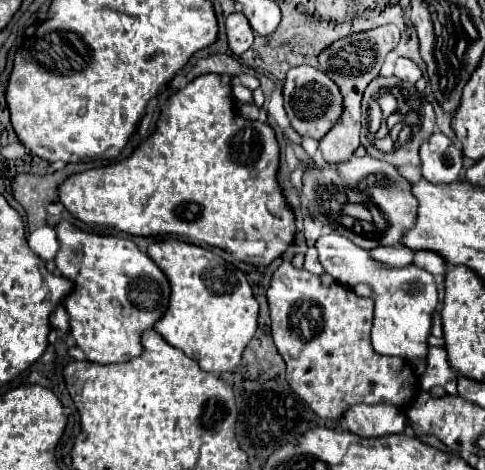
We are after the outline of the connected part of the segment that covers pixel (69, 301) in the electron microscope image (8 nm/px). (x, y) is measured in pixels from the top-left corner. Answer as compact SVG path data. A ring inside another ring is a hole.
M66 220L54 225L60 237L56 267L72 279L74 289L62 299L68 313L70 335L88 361L108 365L128 361L142 353L140 333L152 329L168 307L170 287L162 271L128 237L96 235L76 229Z

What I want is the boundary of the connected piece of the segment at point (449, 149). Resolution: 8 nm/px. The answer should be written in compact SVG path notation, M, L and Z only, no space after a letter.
M434 131L420 145L422 175L430 183L452 183L462 171L462 151L440 131Z

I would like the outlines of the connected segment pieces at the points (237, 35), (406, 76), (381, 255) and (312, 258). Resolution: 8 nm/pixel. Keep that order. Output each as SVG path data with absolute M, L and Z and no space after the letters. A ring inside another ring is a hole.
M232 13L226 17L226 37L228 47L234 55L242 55L246 49L250 49L254 41L254 31L250 23L246 23L242 13Z
M400 57L400 59L396 61L394 75L396 75L398 79L402 79L402 81L416 83L416 81L422 77L422 71L420 71L420 67L418 67L414 61L410 61L410 59L406 59L406 57Z
M374 247L368 251L370 257L376 261L376 263L382 263L384 267L390 267L390 269L396 269L396 267L406 267L412 263L414 259L414 251L406 249L406 247Z
M310 247L310 249L306 251L304 269L310 271L310 273L316 273L316 275L322 275L322 273L324 273L324 269L322 269L322 265L320 265L320 261L318 261L318 253L316 253L314 247Z

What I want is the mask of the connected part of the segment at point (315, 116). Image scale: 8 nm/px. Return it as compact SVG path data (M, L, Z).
M310 65L292 67L286 73L282 95L284 95L284 109L288 113L290 125L302 137L322 139L322 135L326 135L326 131L330 131L330 127L338 121L338 115L342 111L342 95L338 93L338 85L332 83L324 71Z

